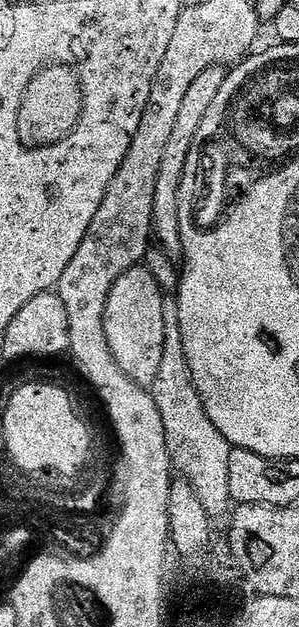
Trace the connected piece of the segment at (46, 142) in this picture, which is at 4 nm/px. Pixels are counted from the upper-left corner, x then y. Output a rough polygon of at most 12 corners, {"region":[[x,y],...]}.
{"region":[[52,64],[31,79],[17,114],[26,148],[75,131],[83,88]]}

